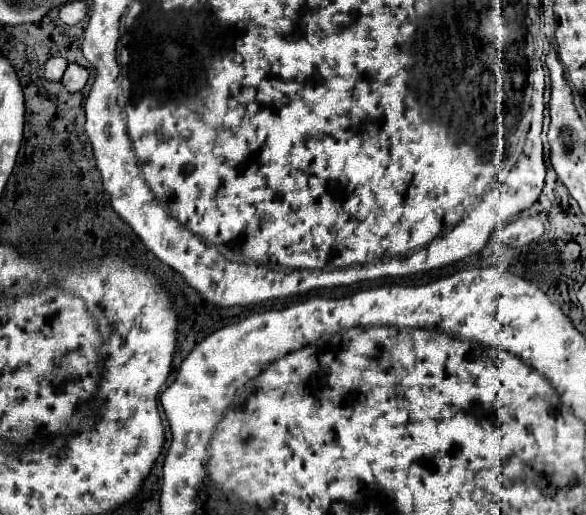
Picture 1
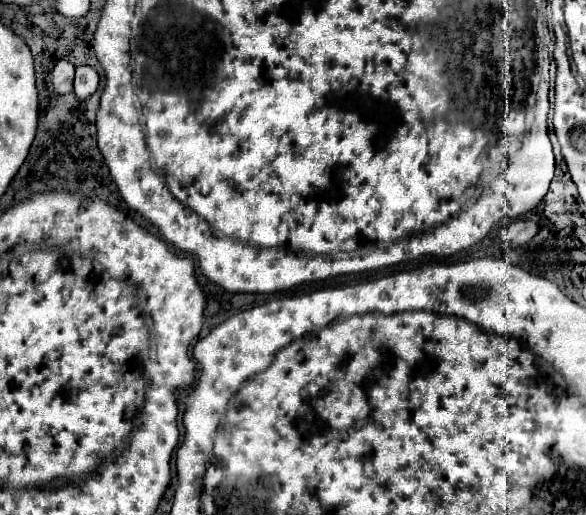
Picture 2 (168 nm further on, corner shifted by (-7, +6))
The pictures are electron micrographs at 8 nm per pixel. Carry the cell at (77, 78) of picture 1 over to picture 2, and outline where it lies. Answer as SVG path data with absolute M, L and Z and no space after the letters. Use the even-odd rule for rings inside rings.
M78 66L76 68L76 78L74 78L74 94L78 98L88 98L90 94L96 92L100 84L100 76L92 66Z

